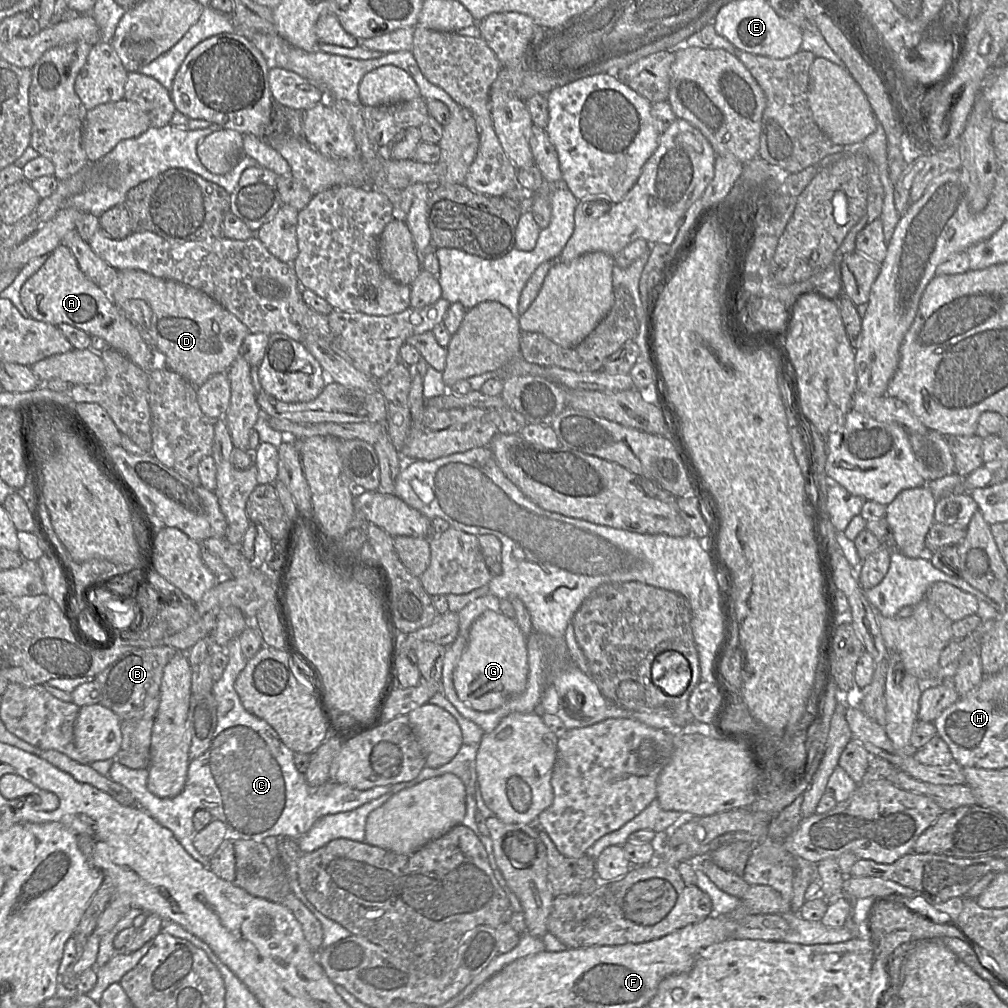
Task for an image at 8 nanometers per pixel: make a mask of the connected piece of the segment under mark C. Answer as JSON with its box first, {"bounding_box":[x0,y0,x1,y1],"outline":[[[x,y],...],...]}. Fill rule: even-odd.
{"bounding_box":[108,636,391,867],"outline":[[[238,636],[226,644],[225,652],[228,657],[227,666],[220,679],[214,682],[211,690],[217,704],[215,734],[206,752],[191,760],[182,792],[174,798],[160,798],[154,795],[147,787],[148,768],[130,769],[114,760],[108,773],[113,781],[129,790],[142,810],[169,829],[183,848],[205,867],[209,866],[209,858],[199,854],[193,846],[193,837],[197,833],[193,825],[193,816],[198,810],[207,810],[214,820],[223,822],[227,826],[226,838],[229,839],[256,842],[262,842],[270,836],[298,839],[306,834],[320,818],[354,810],[388,793],[391,787],[387,785],[358,790],[331,780],[316,787],[308,785],[304,774],[295,766],[294,752],[282,743],[276,731],[266,721],[248,712],[240,701],[234,685],[248,659],[241,651]]]}

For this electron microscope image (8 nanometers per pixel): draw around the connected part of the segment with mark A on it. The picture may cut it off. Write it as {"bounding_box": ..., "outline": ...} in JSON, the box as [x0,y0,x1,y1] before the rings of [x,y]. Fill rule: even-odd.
{"bounding_box":[20,244,165,371],"outline":[[[65,244],[57,247],[45,264],[21,287],[20,300],[28,316],[53,326],[68,324],[90,336],[104,339],[110,346],[145,371],[165,367],[141,331],[116,306],[111,296],[91,281],[79,268],[70,248]]]}

